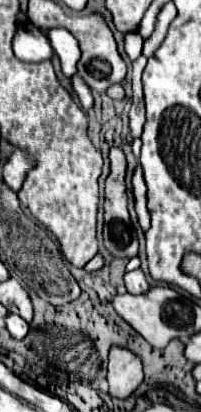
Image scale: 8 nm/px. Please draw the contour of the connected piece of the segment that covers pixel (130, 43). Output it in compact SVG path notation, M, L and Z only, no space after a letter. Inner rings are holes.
M130 32L126 34L126 54L130 56L130 60L136 60L142 54L142 36L138 32Z

